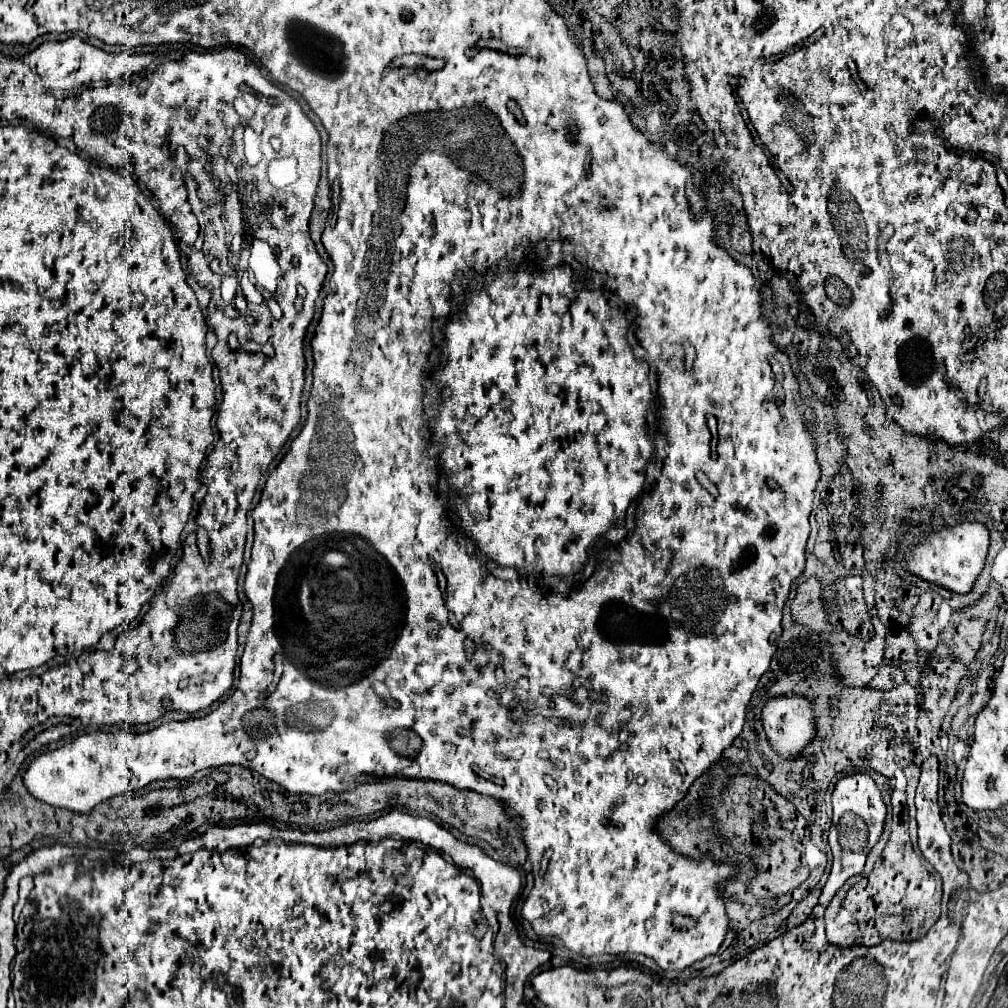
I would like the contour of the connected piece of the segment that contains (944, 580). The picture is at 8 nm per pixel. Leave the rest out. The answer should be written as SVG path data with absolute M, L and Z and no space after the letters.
M963 521L951 527L943 527L939 531L923 533L917 543L903 557L903 567L911 573L921 577L927 583L941 585L953 593L969 593L981 575L989 551L989 529L985 523L979 521Z

